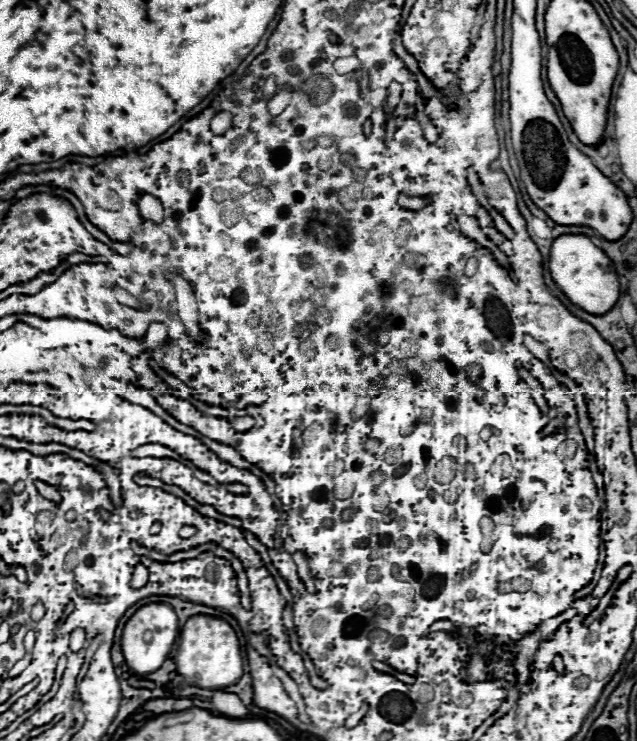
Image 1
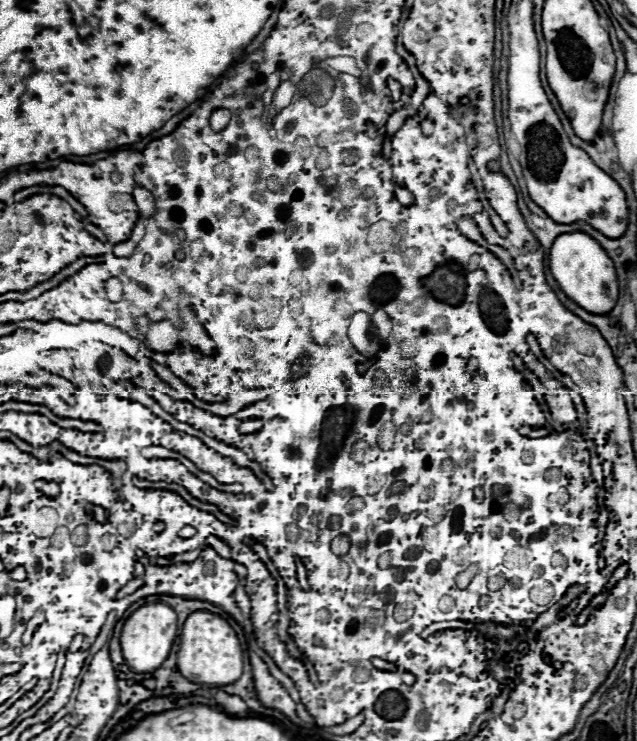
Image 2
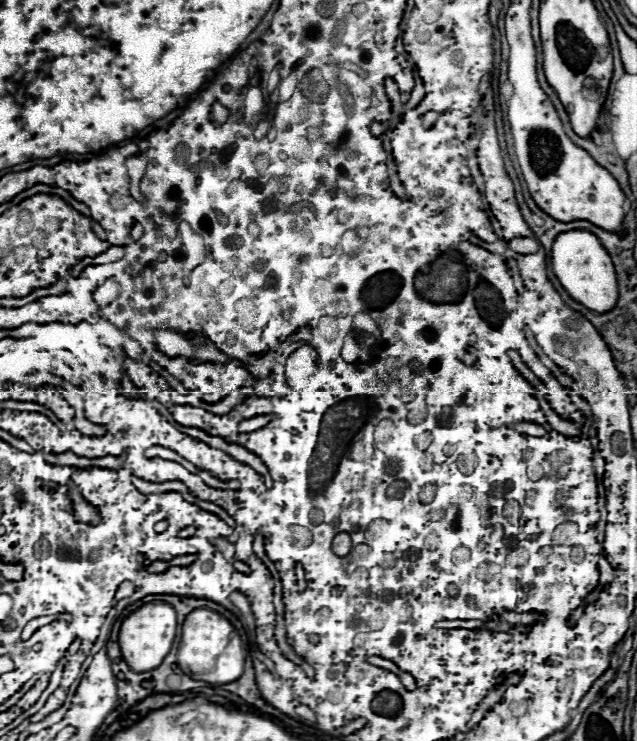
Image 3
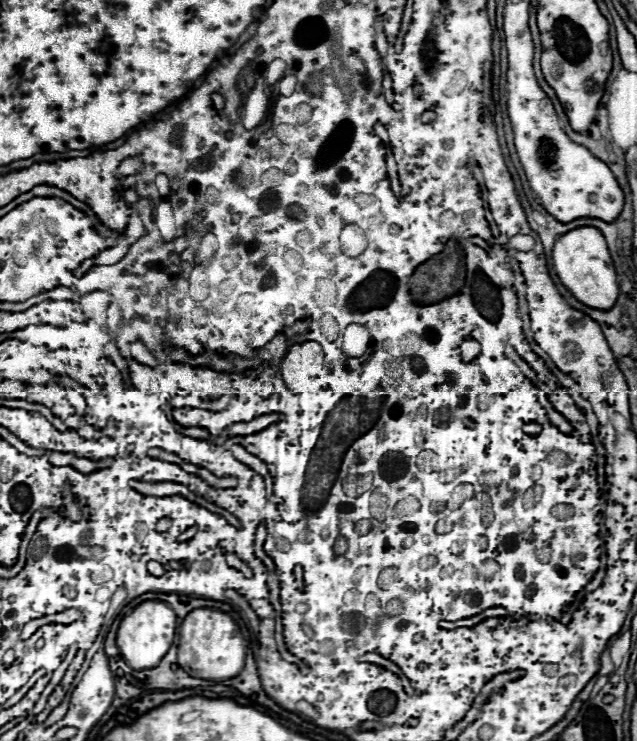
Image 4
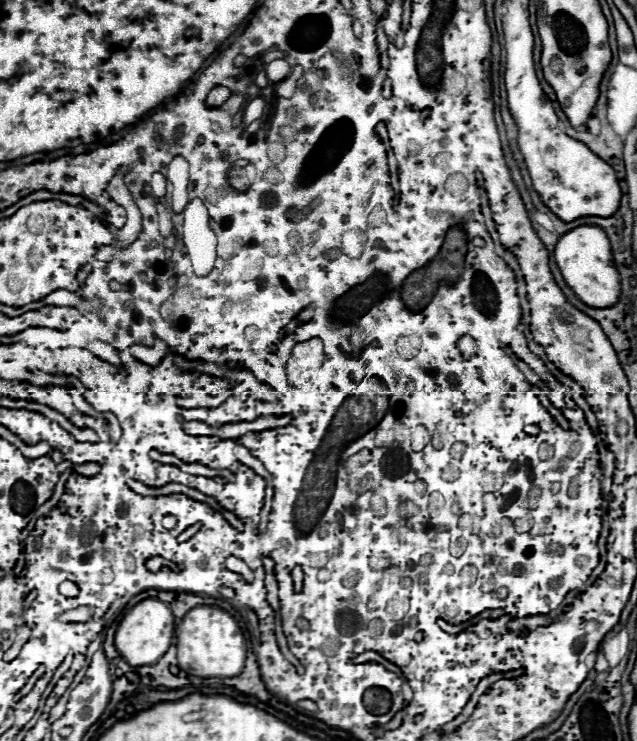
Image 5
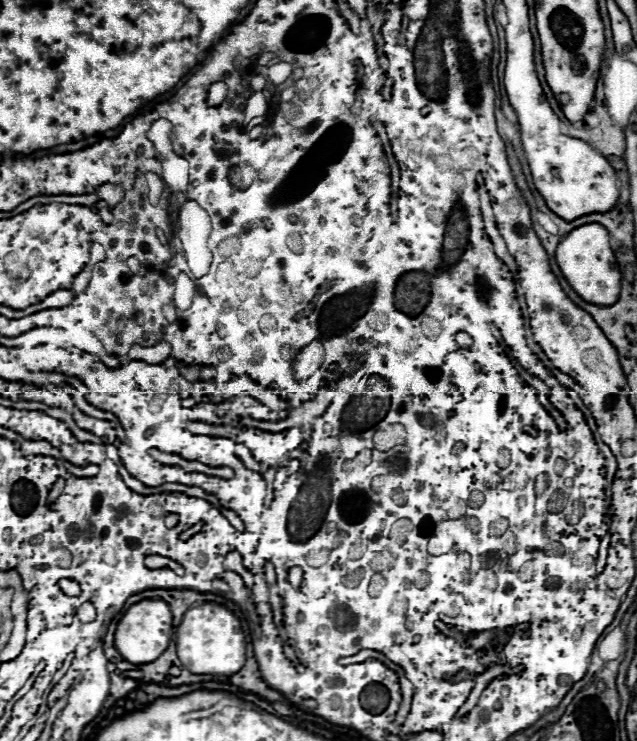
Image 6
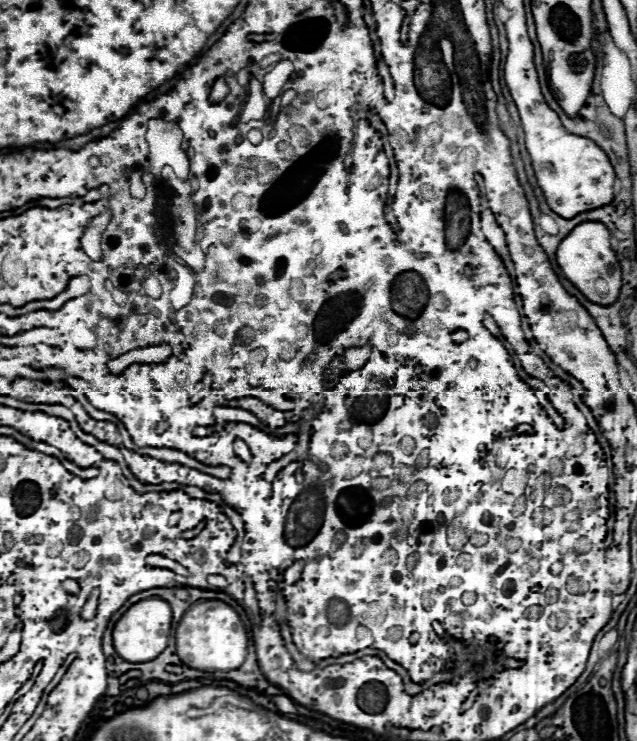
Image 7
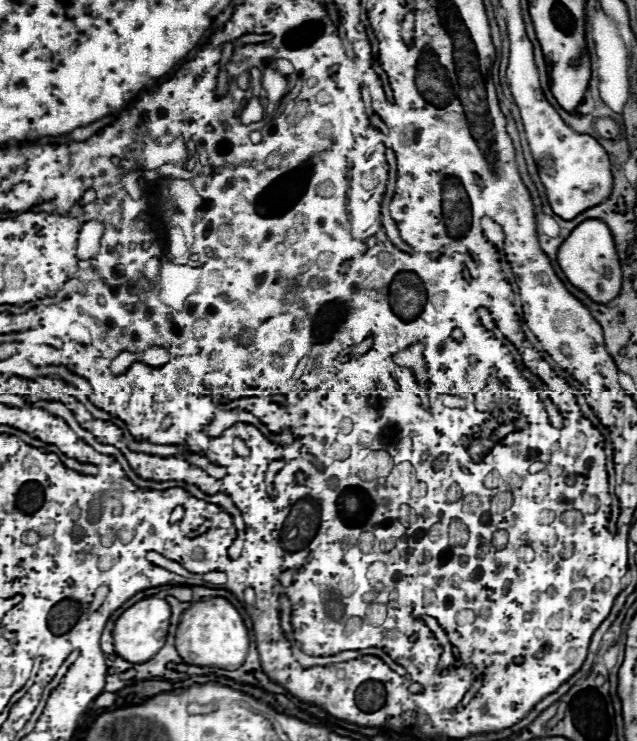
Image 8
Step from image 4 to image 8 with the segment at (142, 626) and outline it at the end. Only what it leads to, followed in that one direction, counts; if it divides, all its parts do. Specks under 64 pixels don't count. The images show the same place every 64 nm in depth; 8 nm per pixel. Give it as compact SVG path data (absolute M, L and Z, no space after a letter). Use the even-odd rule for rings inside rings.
M152 596L136 602L116 620L112 632L116 654L132 664L140 664L140 660L150 660L164 646L164 640L168 636L168 626L170 626L170 606L166 600Z

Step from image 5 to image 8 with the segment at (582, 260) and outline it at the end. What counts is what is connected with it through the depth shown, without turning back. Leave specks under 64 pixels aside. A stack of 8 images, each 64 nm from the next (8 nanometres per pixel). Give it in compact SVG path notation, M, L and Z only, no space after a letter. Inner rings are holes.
M584 220L582 224L578 224L572 234L562 242L558 250L558 264L566 278L598 304L606 304L608 300L614 300L620 294L620 260L614 248L612 232L602 220Z

